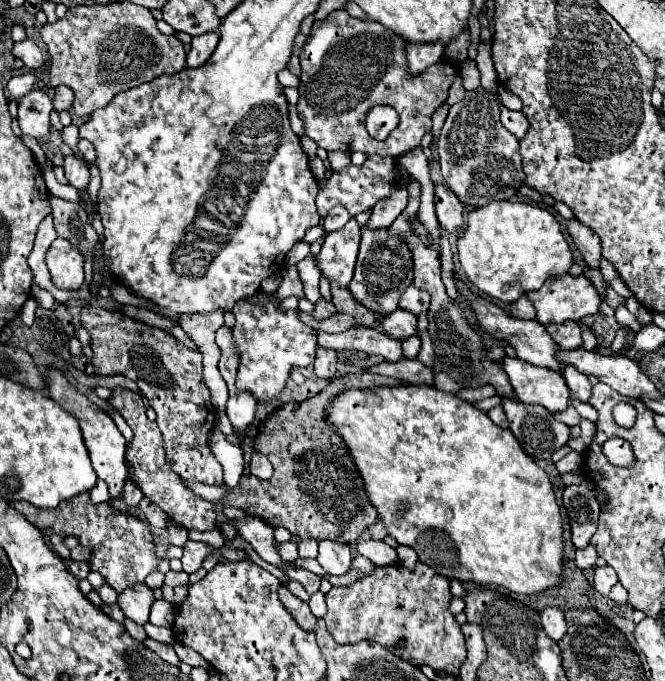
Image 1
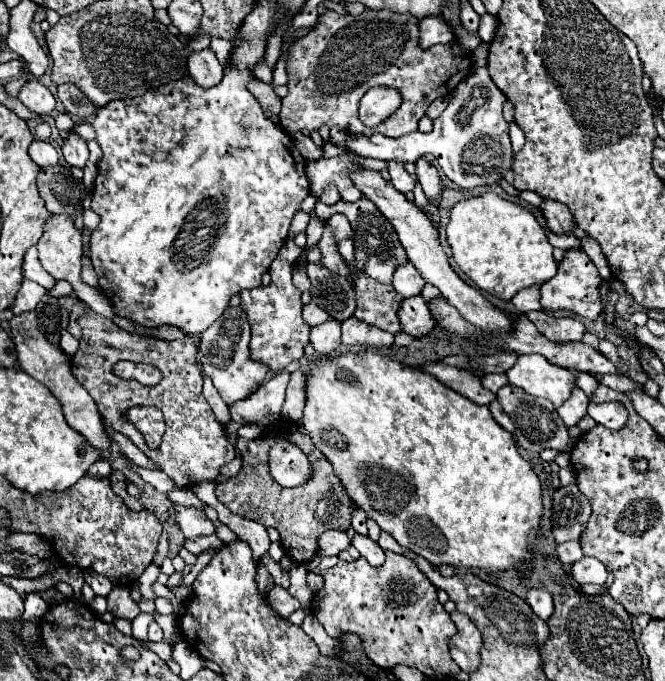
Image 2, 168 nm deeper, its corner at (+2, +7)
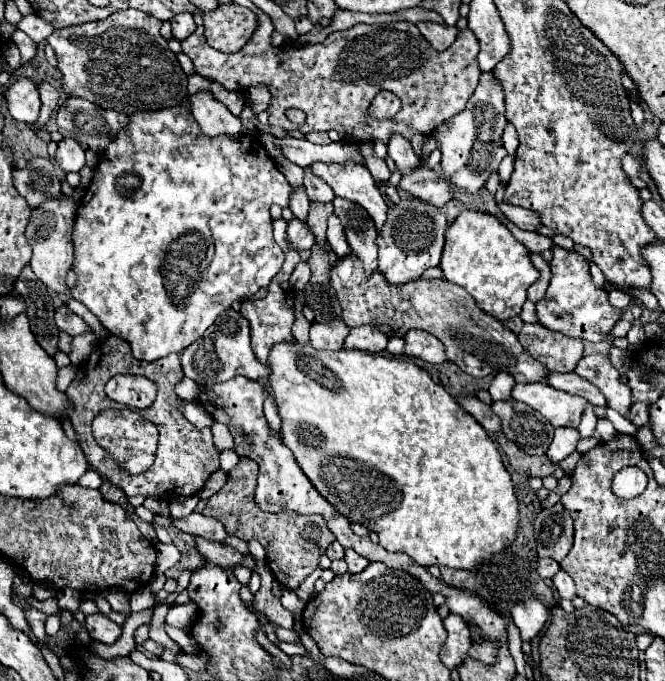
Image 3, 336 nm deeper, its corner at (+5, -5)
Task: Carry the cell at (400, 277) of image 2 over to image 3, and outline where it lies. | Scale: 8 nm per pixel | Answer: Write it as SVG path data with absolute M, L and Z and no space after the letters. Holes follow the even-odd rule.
M403 196L403 200L395 206L391 206L389 210L389 216L387 216L387 222L377 238L377 244L379 244L379 270L381 274L385 276L385 280L391 284L391 286L397 286L401 288L401 284L407 284L407 282L413 282L413 280L419 280L421 274L431 268L431 266L439 266L439 260L441 260L441 252L443 252L443 236L445 236L445 230L447 230L447 220L445 220L445 214L441 208L435 208L419 198L411 198L411 196Z

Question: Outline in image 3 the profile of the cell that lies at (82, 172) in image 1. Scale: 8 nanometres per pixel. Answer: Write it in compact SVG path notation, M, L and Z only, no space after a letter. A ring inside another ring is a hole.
M63 138L59 142L55 160L63 172L79 172L85 166L85 152L77 140Z

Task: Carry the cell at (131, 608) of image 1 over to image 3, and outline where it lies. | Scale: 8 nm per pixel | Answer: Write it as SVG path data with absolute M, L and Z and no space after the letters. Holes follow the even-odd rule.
M97 612L93 616L87 616L85 622L87 622L89 636L95 638L95 640L99 640L99 642L105 642L105 644L117 642L121 638L121 634L123 634L123 626L117 624L117 622L113 622L111 618L103 616L101 612Z

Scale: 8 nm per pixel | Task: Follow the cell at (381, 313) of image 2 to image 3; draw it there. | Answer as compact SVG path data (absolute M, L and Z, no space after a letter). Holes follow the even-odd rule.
M349 254L333 266L331 284L337 290L337 298L343 306L343 320L349 328L369 324L379 328L389 338L405 336L413 328L425 330L443 342L447 360L455 362L463 372L475 378L497 372L521 372L527 382L545 382L551 376L551 372L547 372L539 360L531 360L531 356L523 352L515 332L477 308L475 300L457 284L449 284L447 280L419 278L403 288L393 288L385 282L383 274L373 274L367 278L363 264L355 254Z

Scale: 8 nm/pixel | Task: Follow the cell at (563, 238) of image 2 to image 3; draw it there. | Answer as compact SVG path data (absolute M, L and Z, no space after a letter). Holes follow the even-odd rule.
M503 220L503 224L505 224L505 226L513 232L513 236L515 236L521 244L525 244L531 252L541 254L541 252L545 252L545 250L553 250L553 246L555 246L549 236L543 236L543 234L537 234L537 232L519 230L515 224L511 224L511 222L507 222L507 220Z

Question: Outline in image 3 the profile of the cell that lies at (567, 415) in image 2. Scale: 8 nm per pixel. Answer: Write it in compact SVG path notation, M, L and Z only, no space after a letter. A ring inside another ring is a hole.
M555 428L555 438L547 450L547 456L551 462L561 462L567 458L579 442L579 430L577 428Z

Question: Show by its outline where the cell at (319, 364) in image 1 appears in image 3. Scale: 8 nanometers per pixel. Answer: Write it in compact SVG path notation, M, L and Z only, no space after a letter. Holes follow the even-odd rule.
M335 320L331 324L319 324L315 322L311 326L311 346L315 350L341 350L343 340L349 334L349 326L343 320Z

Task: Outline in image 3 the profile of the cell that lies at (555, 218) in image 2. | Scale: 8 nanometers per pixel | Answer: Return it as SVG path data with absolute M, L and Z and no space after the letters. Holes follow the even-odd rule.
M499 204L501 212L521 230L529 230L529 232L537 232L543 224L539 220L539 216L535 216L535 212L521 208L521 206L511 206L511 204Z

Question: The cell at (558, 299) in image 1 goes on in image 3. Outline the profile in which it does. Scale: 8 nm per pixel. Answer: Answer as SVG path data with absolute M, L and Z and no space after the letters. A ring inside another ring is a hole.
M553 248L551 260L551 282L543 300L537 302L537 318L543 326L555 332L563 332L569 338L581 338L587 342L601 342L615 326L621 310L613 308L607 300L607 292L593 286L589 266L581 254L565 248Z

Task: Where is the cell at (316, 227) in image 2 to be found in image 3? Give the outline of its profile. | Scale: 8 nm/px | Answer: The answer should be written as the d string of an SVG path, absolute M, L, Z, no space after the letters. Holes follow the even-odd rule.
M295 188L295 192L293 192L293 196L291 196L291 210L293 210L293 214L297 216L297 220L303 220L303 222L307 222L307 214L309 214L309 198L307 198L307 194L305 194L305 190L303 188Z

